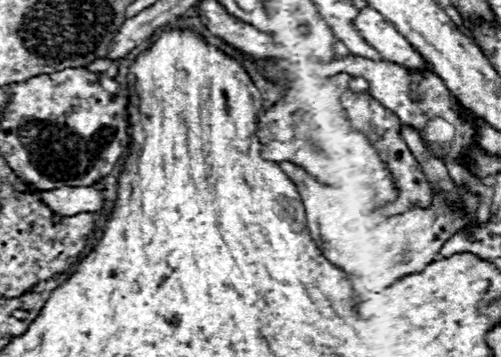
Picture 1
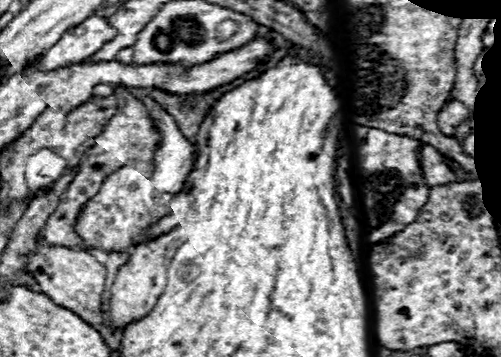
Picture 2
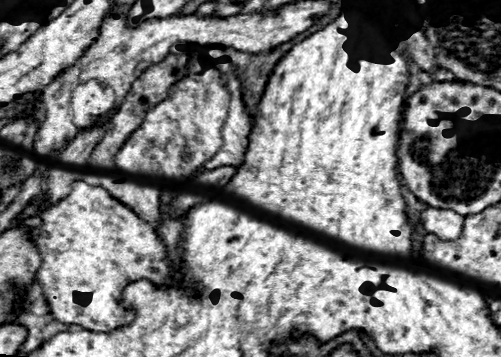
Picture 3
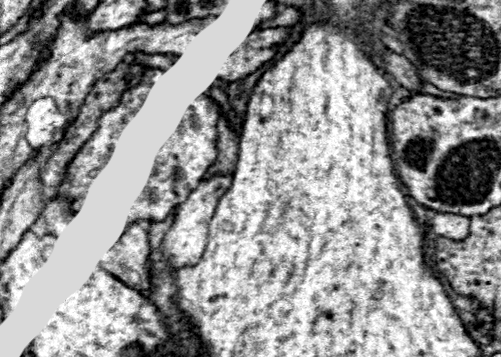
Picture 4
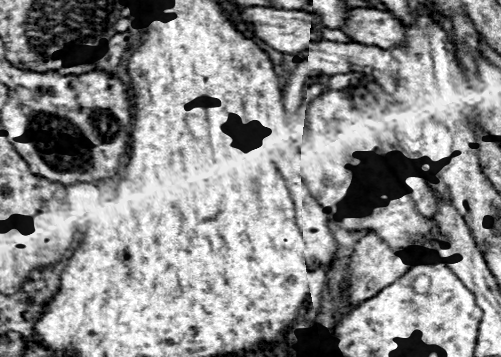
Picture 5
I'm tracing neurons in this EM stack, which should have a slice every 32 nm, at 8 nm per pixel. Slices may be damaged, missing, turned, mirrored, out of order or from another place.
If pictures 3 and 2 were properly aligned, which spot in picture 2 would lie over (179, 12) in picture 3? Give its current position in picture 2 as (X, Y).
(99, 54)

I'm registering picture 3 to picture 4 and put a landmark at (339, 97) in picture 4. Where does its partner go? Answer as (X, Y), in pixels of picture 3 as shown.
(360, 83)

